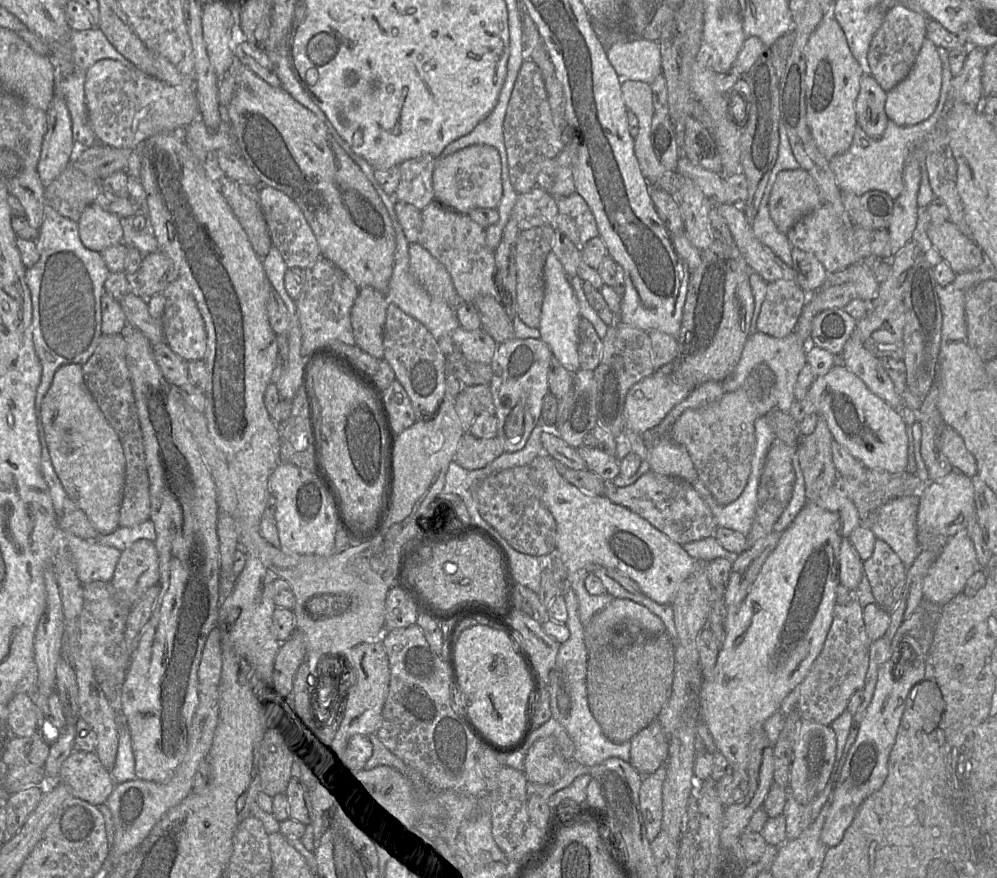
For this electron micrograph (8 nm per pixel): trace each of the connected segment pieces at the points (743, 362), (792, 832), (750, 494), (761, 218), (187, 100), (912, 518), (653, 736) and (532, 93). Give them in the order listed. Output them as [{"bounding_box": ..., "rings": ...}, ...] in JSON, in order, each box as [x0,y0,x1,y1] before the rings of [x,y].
[{"bounding_box":[722,331,808,413],"rings":[[[756,331],[748,336],[739,362],[735,369],[722,381],[722,387],[725,392],[740,389],[751,372],[761,363],[766,363],[772,369],[776,377],[775,408],[784,413],[788,413],[795,401],[794,389],[798,375],[803,367],[808,363],[806,355],[807,349],[808,341],[802,339],[794,331],[783,338],[776,338],[760,331]]]},{"bounding_box":[783,781,833,840],"rings":[[[828,781],[825,788],[806,804],[799,803],[794,797],[788,795],[783,812],[786,822],[786,840],[799,837],[812,824],[832,793],[832,785],[833,782]]]},{"bounding_box":[691,469,763,537],"rings":[[[763,469],[751,470],[742,494],[727,505],[717,503],[700,479],[691,484],[709,506],[718,527],[738,531],[746,537],[755,518],[758,487],[762,471]]]},{"bounding_box":[752,191,792,266],"rings":[[[769,191],[768,195],[763,195],[757,214],[752,223],[752,231],[758,241],[769,248],[777,257],[779,257],[785,264],[788,266],[792,266],[792,249],[789,240],[787,239],[786,234],[780,232],[777,226],[774,224],[771,219],[769,212],[769,199],[770,199],[771,191]]]},{"bounding_box":[85,59,200,149],"rings":[[[111,59],[99,60],[87,70],[85,100],[89,124],[99,142],[116,148],[135,149],[143,141],[156,134],[180,131],[194,120],[200,119],[195,89],[172,86],[138,68],[128,68]]]},{"bounding_box":[869,495,920,568],"rings":[[[918,495],[897,497],[882,505],[872,516],[869,529],[887,543],[909,568],[920,552],[916,513]]]},{"bounding_box":[629,721,669,777],"rings":[[[658,721],[651,722],[629,742],[629,763],[643,777],[656,772],[665,764],[669,755],[669,738]]]},{"bounding_box":[503,59,565,195],"rings":[[[531,59],[524,61],[516,79],[503,132],[512,186],[520,195],[527,193],[537,185],[543,162],[557,158],[565,147],[565,132],[554,122],[543,75]]]}]

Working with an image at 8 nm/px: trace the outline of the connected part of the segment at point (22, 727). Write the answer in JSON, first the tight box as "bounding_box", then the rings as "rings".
{"bounding_box":[7,692,38,737],"rings":[[[17,692],[7,704],[7,721],[14,737],[37,733],[38,708],[27,693]]]}

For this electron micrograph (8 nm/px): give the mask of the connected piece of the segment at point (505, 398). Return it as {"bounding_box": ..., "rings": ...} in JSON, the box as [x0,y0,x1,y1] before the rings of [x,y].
{"bounding_box":[489,337,552,452],"rings":[[[515,337],[498,345],[491,363],[493,374],[489,386],[495,405],[495,416],[498,421],[497,435],[503,443],[504,452],[522,449],[534,428],[541,422],[544,399],[549,392],[549,369],[552,356],[551,349],[541,339]]]}

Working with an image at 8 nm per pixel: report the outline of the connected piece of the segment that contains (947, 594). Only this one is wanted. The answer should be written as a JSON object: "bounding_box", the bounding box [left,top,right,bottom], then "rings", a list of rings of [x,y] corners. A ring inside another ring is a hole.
{"bounding_box":[923,530,980,605],"rings":[[[966,530],[949,537],[923,581],[923,598],[945,605],[962,593],[967,580],[980,568]]]}

